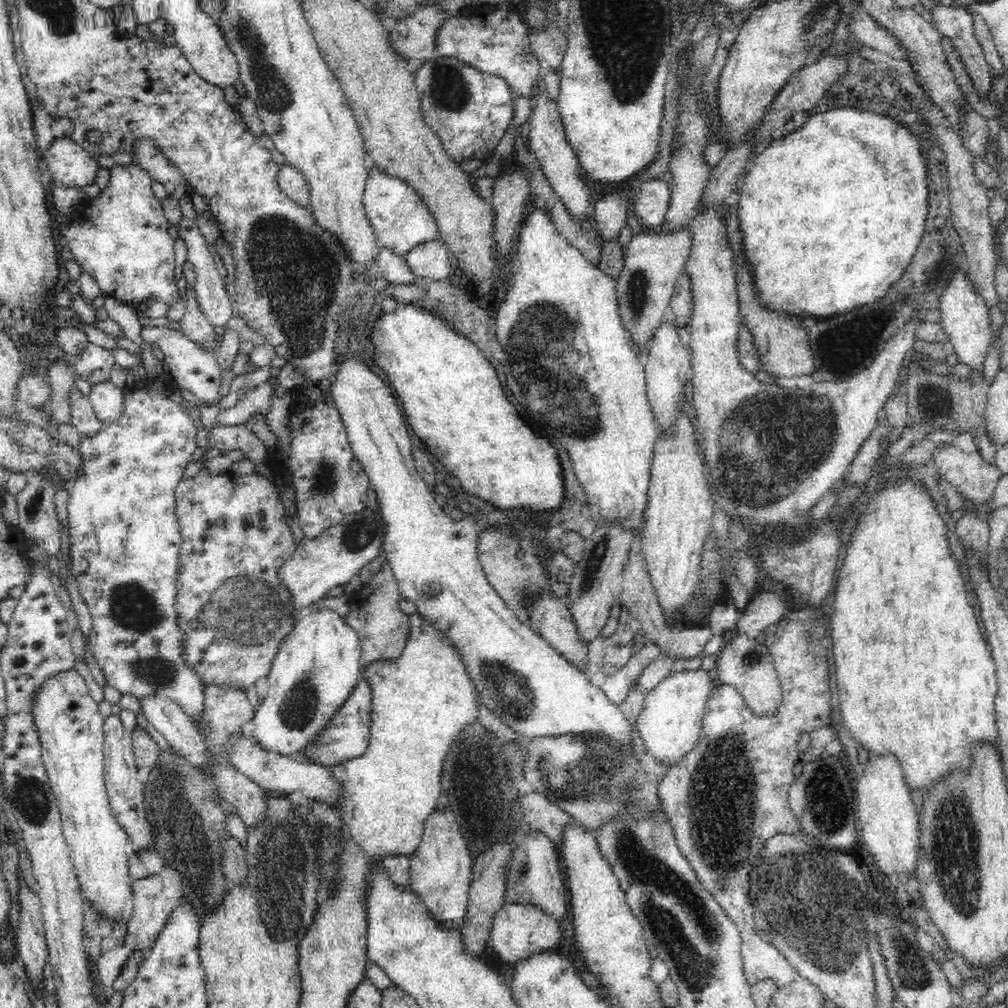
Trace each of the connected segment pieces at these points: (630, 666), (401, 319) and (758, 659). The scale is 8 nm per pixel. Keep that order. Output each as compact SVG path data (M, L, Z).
M656 645L644 646L638 654L634 654L628 663L614 676L604 678L601 688L605 690L606 697L616 705L622 704L632 686L640 674L646 669L650 662L654 662L662 657L662 650Z
M397 303L397 308L392 313L380 313L378 320L374 320L372 326L374 332L370 332L370 342L374 346L372 362L386 374L390 380L394 394L398 396L399 402L402 402L402 412L406 416L410 428L414 430L416 436L422 440L422 445L434 456L435 463L442 468L445 473L452 474L460 480L462 488L470 494L478 494L486 502L491 502L494 507L500 511L520 510L525 514L537 514L538 512L554 512L562 506L564 500L564 479L558 455L552 447L552 443L545 437L539 437L532 429L524 424L524 421L518 416L516 408L510 404L508 396L502 390L502 384L498 380L498 372L492 368L490 361L480 352L480 349L470 339L457 335L444 320L441 320L436 314L424 310L416 305Z
M736 635L717 654L715 684L734 688L743 697L747 708L758 716L766 716L776 712L782 700L778 674L774 659L770 655L766 643L756 642L748 635Z

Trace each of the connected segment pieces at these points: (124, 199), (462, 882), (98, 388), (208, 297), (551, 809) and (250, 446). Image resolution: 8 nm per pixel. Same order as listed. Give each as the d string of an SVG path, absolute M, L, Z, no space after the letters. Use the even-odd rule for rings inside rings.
M115 164L109 168L109 182L97 198L68 218L58 216L58 232L63 244L70 250L81 272L88 272L99 285L101 292L114 297L128 306L138 306L142 298L162 301L170 307L180 300L174 275L175 244L168 233L169 223L165 218L162 202L152 190L152 177L138 165Z
M436 808L425 820L425 829L418 845L410 855L410 890L421 900L424 908L437 926L445 930L458 930L466 916L466 900L473 879L470 851L466 837L459 830L458 822L450 808Z
M110 380L91 386L89 398L95 415L106 423L116 422L124 410L124 392L113 385Z
M184 217L180 222L178 229L178 236L184 239L188 250L187 261L193 264L194 271L196 272L196 283L193 287L196 289L196 299L198 299L200 310L206 315L207 320L212 327L225 328L228 325L228 321L233 318L232 310L234 305L230 303L230 298L228 298L226 289L224 289L224 285L222 284L223 278L220 277L221 273L216 267L218 255L210 254L208 243L206 243L204 234L202 233L201 228L199 228L196 220L189 220Z
M537 792L525 794L520 799L520 813L526 829L541 829L560 846L566 828L576 823L575 818Z
M217 426L209 432L207 446L221 450L240 450L252 462L262 462L266 446L262 439L246 426Z

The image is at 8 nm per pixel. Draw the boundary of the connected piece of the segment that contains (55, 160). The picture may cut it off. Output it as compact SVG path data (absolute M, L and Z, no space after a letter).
M71 137L54 139L43 152L42 162L54 183L82 189L96 183L96 173L100 168L97 159L74 143Z

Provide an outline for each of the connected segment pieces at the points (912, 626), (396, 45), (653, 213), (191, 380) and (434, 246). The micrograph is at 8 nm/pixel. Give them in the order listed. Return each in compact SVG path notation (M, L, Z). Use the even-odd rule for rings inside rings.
M902 478L902 484L890 484L884 486L882 492L872 492L868 496L870 504L866 504L866 510L860 514L858 524L854 528L854 534L850 538L850 544L846 546L844 566L840 570L840 580L836 594L831 594L834 599L832 604L832 646L831 656L834 657L836 677L840 695L840 711L844 726L852 733L856 742L861 744L870 754L892 753L897 756L904 769L905 781L909 785L910 792L922 792L926 794L932 780L942 772L944 768L961 769L969 767L969 753L972 744L978 741L986 741L992 744L994 749L999 749L999 731L995 718L995 699L999 687L997 680L997 667L991 652L988 651L988 643L980 632L980 624L976 620L972 604L968 604L968 594L964 592L964 582L960 578L958 562L950 554L950 544L946 538L946 524L936 514L934 500L926 494L922 486L916 486L910 478Z
M442 1L430 3L398 20L387 33L387 42L390 42L390 48L397 58L403 62L418 58L424 63L436 56L436 32L448 17L440 4Z
M648 179L637 190L634 204L639 225L643 229L655 230L662 225L670 205L670 186L662 179Z
M153 322L151 326L144 327L141 337L143 342L148 345L157 344L164 353L164 372L172 386L186 388L186 390L192 392L199 405L215 404L218 406L218 403L222 400L218 395L220 384L222 384L222 370L214 354L198 347L183 332L177 332L163 322Z
M436 239L418 245L403 257L411 274L421 280L447 281L453 274L453 268L446 243Z

